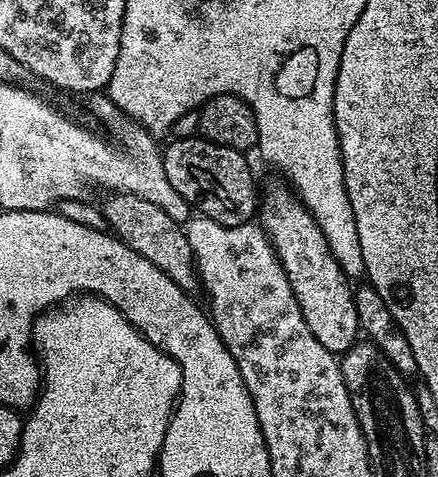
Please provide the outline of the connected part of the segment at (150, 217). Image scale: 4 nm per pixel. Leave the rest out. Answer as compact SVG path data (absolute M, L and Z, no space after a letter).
M118 193L111 196L112 201L102 207L105 222L121 241L126 242L130 248L137 251L150 263L154 263L164 274L168 275L174 283L178 283L187 293L199 288L199 277L195 274L195 257L190 247L187 232L183 226L171 219L166 211L162 211L157 204L140 196L129 193Z

